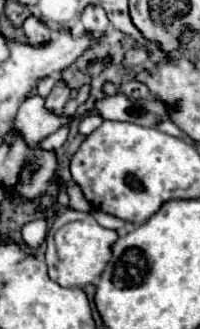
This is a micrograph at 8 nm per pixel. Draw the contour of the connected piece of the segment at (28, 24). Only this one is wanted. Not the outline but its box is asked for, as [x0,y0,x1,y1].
[23,18,53,46]

